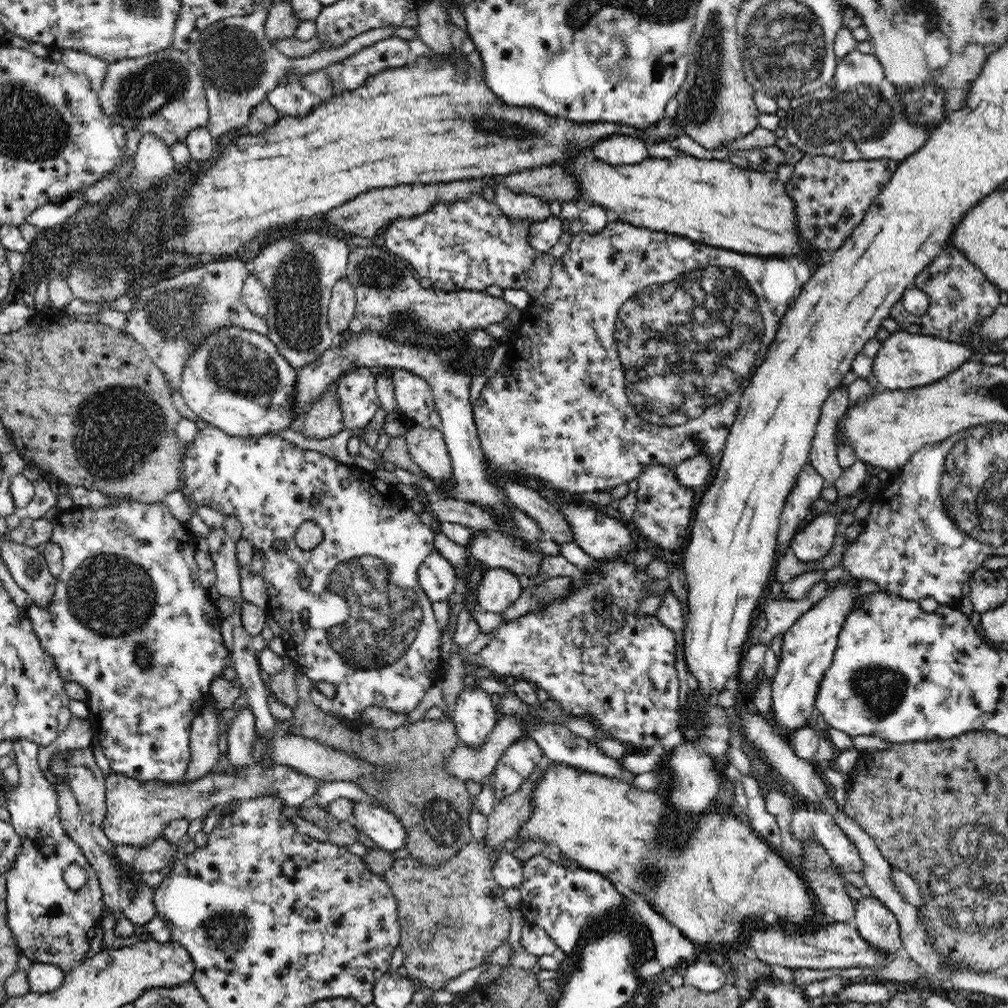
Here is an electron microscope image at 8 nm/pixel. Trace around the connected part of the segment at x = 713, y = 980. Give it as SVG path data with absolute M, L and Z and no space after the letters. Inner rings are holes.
M703 958L688 964L683 976L684 984L708 993L722 988L726 980L719 966Z

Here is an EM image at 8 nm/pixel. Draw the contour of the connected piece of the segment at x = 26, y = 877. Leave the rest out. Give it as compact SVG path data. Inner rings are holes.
M14 739L14 753L18 773L20 773L16 788L6 793L6 807L12 815L11 826L20 835L20 852L16 856L14 866L5 873L6 877L6 902L8 913L6 918L14 937L17 938L18 949L26 955L32 964L46 963L60 966L66 973L78 963L87 959L90 950L88 930L96 928L104 910L103 895L98 875L94 872L81 848L66 834L60 817L58 817L58 795L51 782L45 779L44 773L38 764L40 747L30 739ZM70 864L81 866L88 875L87 883L79 889L72 889L64 881L64 868Z

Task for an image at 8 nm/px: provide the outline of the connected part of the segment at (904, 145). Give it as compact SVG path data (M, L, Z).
M853 50L844 58L838 59L836 72L828 84L810 94L795 96L790 100L787 110L785 136L789 142L800 147L805 154L812 156L834 157L841 161L861 161L862 159L886 158L902 161L912 156L924 146L930 134L942 124L940 121L928 121L927 125L914 125L906 109L902 109L902 97L896 91L886 75L881 62L872 52L869 54Z

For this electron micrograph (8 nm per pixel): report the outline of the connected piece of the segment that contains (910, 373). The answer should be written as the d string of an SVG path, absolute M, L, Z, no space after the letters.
M898 330L891 333L891 336L880 346L873 360L873 374L877 382L880 382L887 390L914 389L938 382L941 378L949 376L950 372L958 370L967 361L1002 365L1004 353L979 353L957 342Z

